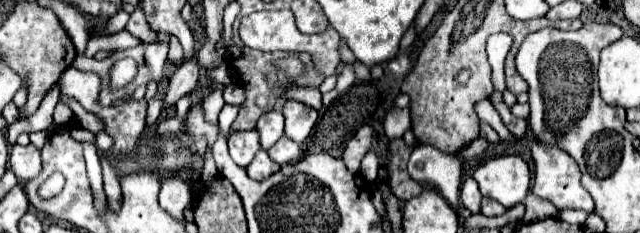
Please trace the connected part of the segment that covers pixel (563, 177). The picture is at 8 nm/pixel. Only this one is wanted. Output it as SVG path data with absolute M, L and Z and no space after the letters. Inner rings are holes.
M535 142L531 148L533 160L535 160L535 184L533 184L533 194L547 198L549 202L553 202L557 208L565 210L585 210L585 212L593 212L593 198L587 194L587 190L581 186L581 170L577 166L577 162L563 152L557 146L549 146L549 144L541 144Z

